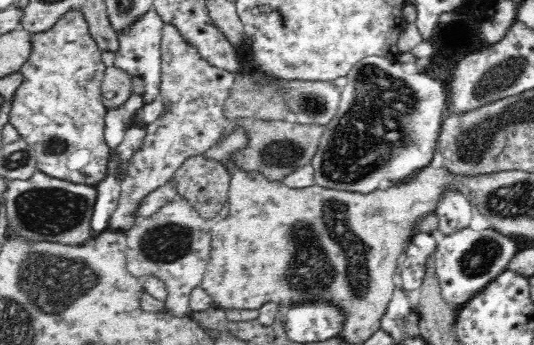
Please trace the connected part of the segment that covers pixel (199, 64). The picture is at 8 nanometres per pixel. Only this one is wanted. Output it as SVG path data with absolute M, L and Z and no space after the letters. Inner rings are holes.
M164 23L162 29L161 83L158 99L163 102L165 111L159 119L147 125L147 135L145 135L143 147L141 147L141 151L137 151L137 154L133 155L131 165L127 169L127 175L120 183L118 204L109 218L108 229L112 231L126 233L128 229L133 228L138 223L139 214L137 214L137 209L141 207L143 199L146 199L147 195L155 191L160 185L171 180L175 175L175 171L183 165L186 159L202 155L213 147L228 122L223 117L222 105L231 91L236 74L209 63L209 60L203 58L193 44L184 39L177 26Z

